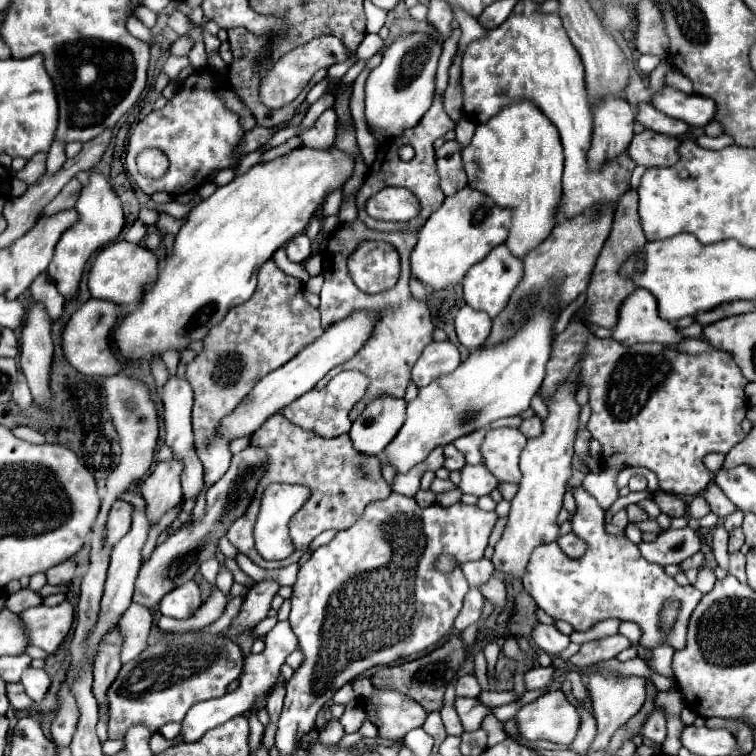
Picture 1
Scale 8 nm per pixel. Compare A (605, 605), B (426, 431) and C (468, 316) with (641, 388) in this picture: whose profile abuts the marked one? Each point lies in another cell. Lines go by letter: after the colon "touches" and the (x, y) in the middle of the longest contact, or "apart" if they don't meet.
A: touches (593, 498)
B: touches (546, 364)
C: apart

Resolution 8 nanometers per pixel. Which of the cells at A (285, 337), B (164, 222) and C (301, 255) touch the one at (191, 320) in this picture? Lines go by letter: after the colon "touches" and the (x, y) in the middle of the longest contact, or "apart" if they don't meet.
A: touches (239, 303)
B: touches (180, 227)
C: touches (293, 237)

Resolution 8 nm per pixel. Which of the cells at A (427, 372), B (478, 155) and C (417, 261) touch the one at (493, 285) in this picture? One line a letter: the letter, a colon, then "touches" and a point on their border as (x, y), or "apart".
A: apart
B: touches (510, 251)
C: touches (480, 260)

